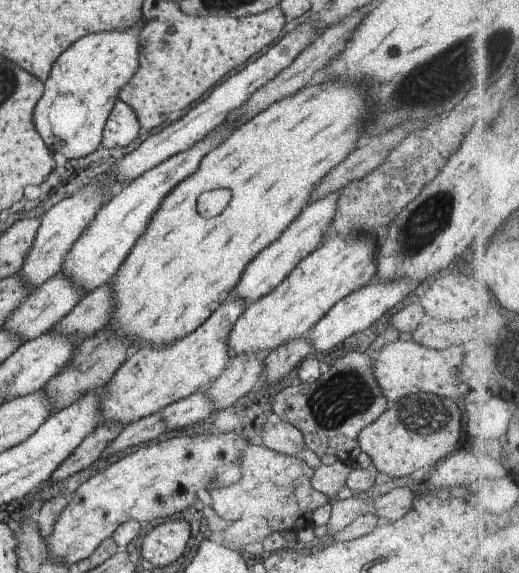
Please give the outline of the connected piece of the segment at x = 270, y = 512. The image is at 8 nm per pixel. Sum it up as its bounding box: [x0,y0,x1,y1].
[208,443,333,531]

